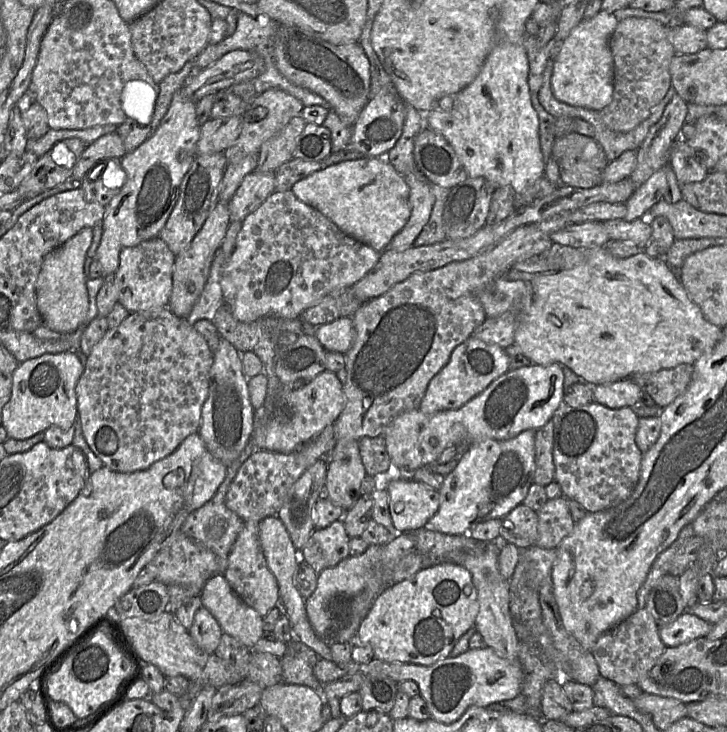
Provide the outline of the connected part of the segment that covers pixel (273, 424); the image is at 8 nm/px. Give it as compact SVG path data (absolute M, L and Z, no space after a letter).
M323 371L311 381L296 381L284 384L277 394L274 402L269 406L264 405L255 410L254 426L251 444L255 449L264 449L280 453L290 453L312 440L327 426L334 424L344 407L344 389L336 373Z

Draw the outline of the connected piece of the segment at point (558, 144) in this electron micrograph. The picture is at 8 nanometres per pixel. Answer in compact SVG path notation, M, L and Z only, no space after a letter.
M576 132L555 138L552 156L559 166L562 183L583 189L599 185L609 163L596 140Z

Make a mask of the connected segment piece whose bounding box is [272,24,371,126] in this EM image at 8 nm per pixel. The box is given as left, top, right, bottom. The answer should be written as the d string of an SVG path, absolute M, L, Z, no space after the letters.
M279 24L272 56L278 71L291 83L325 99L340 119L353 126L370 100L370 63L359 42L334 45L300 28Z

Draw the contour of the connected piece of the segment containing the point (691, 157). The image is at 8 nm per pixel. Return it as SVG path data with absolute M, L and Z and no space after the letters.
M680 136L676 139L668 164L675 172L680 190L684 184L703 181L709 173L709 170L696 160L695 150L685 142L687 140Z

